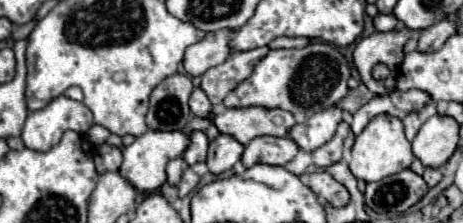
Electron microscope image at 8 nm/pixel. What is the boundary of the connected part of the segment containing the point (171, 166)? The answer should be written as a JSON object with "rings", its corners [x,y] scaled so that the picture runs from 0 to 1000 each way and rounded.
{"rings":[[[384,704],[384,713],[371,713],[367,731],[363,731],[363,749],[359,749],[359,821],[363,830],[384,830],[384,812],[389,812],[389,794],[393,794],[393,704]]]}

